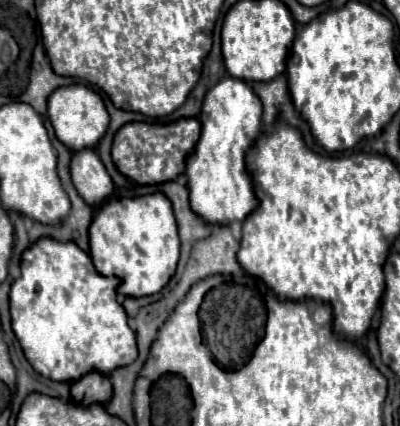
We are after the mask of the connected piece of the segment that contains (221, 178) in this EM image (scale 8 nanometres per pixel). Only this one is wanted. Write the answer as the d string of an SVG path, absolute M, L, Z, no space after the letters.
M227 76L205 94L199 122L201 138L195 152L187 158L185 170L191 208L209 224L245 220L245 216L257 208L253 184L249 184L249 174L245 172L245 152L253 146L261 130L261 100L245 80Z

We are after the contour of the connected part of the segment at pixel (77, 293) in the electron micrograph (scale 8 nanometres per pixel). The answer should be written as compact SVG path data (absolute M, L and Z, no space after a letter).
M41 238L21 256L21 276L11 284L11 318L13 332L25 352L29 364L43 376L59 382L71 382L97 368L97 372L111 374L115 368L131 364L137 358L135 332L127 322L125 308L117 300L119 280L115 276L101 276L89 254L73 242L59 242Z

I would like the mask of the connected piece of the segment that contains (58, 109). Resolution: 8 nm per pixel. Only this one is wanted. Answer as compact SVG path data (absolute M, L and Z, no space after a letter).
M71 84L71 86L55 88L53 94L49 96L47 116L55 128L57 138L69 150L97 146L97 142L101 140L101 136L105 134L105 130L109 126L109 114L107 114L107 108L103 104L103 98L95 90L87 88L85 84Z

